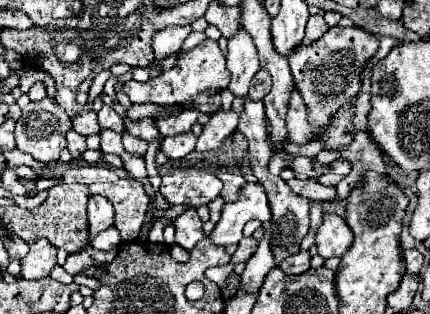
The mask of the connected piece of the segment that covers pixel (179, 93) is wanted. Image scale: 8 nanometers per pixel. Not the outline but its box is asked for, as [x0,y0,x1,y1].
[124,40,230,106]

